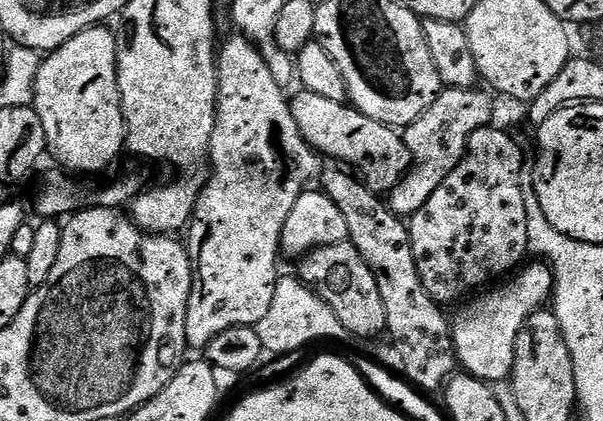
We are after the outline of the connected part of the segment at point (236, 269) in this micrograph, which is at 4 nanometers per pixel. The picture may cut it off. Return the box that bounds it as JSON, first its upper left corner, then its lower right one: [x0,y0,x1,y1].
[186,34,319,350]

